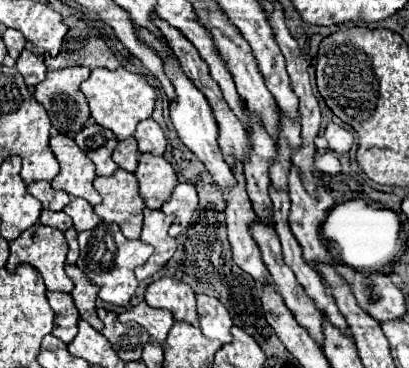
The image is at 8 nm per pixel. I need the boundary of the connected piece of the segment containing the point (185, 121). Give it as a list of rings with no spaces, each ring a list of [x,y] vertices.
[[[135,26],[135,28],[137,28],[139,40],[147,42],[165,60],[165,72],[167,72],[167,76],[173,82],[175,92],[177,92],[177,100],[171,104],[171,122],[173,122],[173,126],[175,126],[181,142],[205,164],[205,168],[209,170],[209,174],[213,176],[213,180],[217,182],[217,186],[219,186],[221,192],[231,190],[235,186],[235,176],[233,176],[231,168],[227,166],[227,162],[223,160],[223,154],[221,154],[221,148],[219,148],[219,142],[217,142],[219,126],[215,122],[215,116],[211,112],[211,106],[207,104],[207,100],[199,92],[199,88],[195,88],[195,84],[191,84],[191,80],[187,80],[187,76],[183,76],[183,70],[179,68],[179,64],[175,62],[175,58],[169,52],[165,52],[163,46],[157,44],[159,40],[155,40],[155,36],[151,36],[149,32],[145,32],[145,28],[139,28],[139,26]]]

